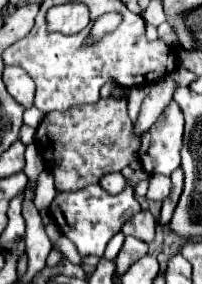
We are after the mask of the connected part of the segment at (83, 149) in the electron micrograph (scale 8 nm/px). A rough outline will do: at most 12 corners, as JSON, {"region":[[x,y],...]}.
{"region":[[127,101],[45,115],[37,143],[57,191],[137,159]]}

